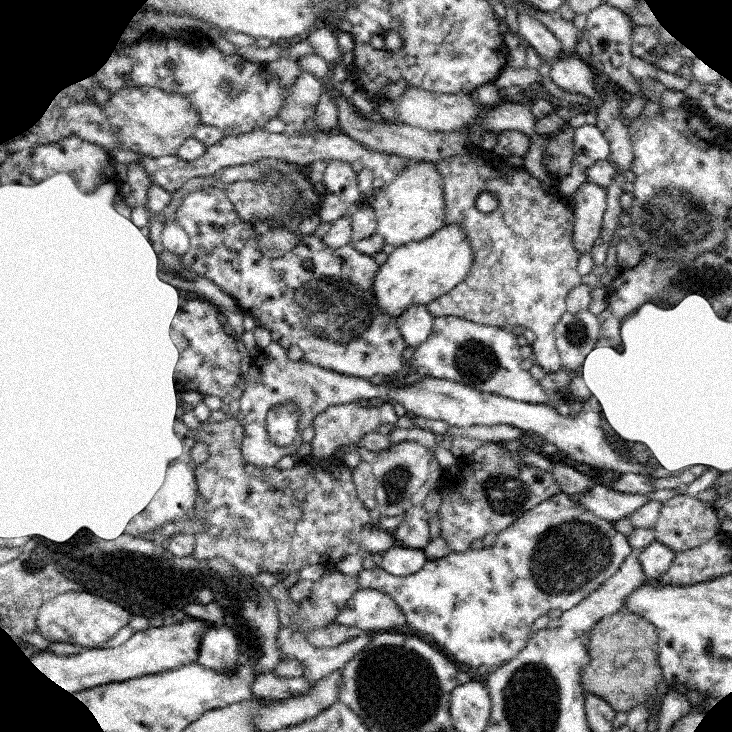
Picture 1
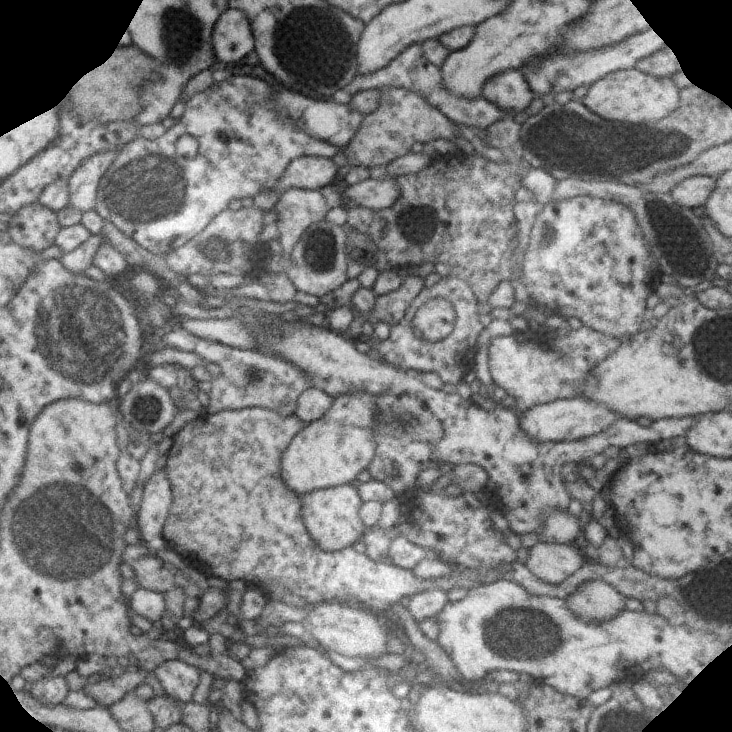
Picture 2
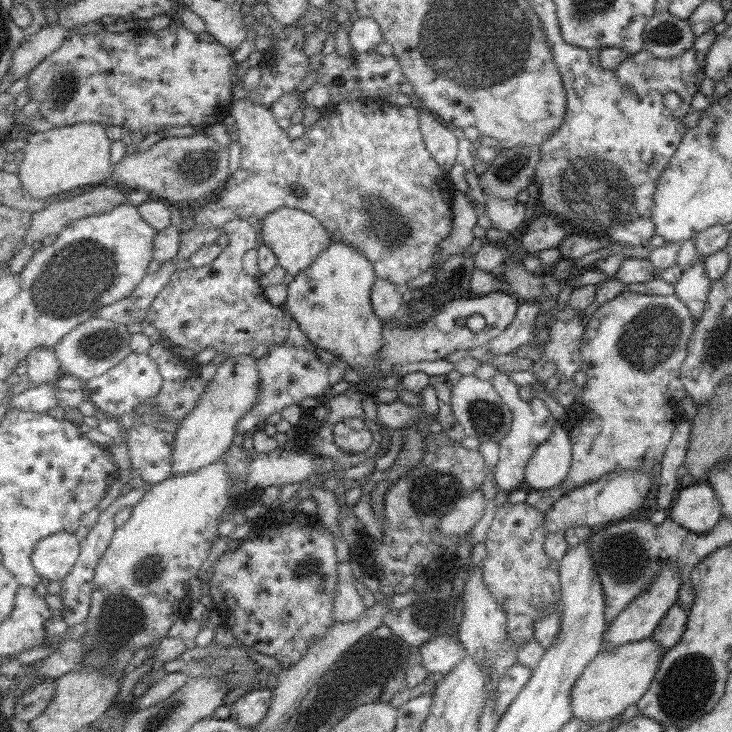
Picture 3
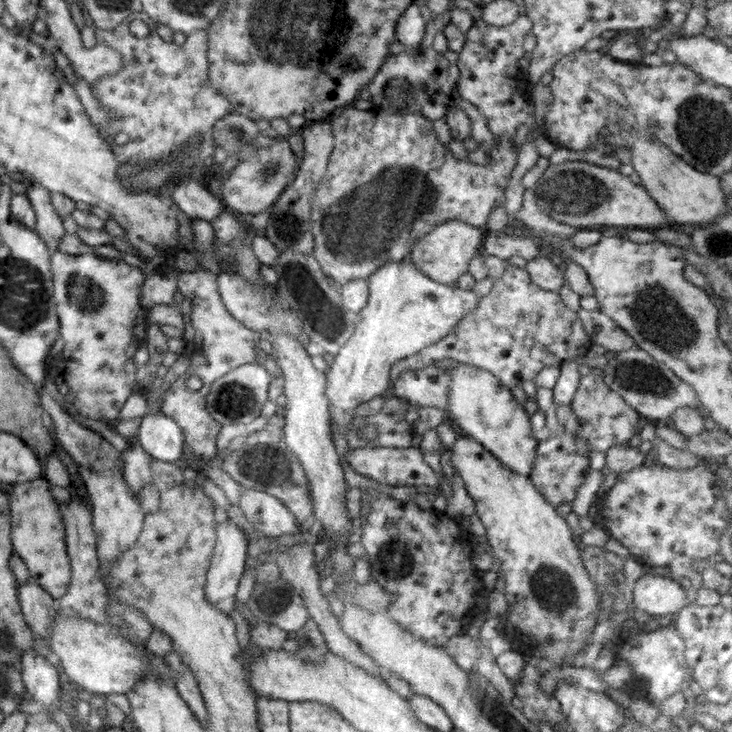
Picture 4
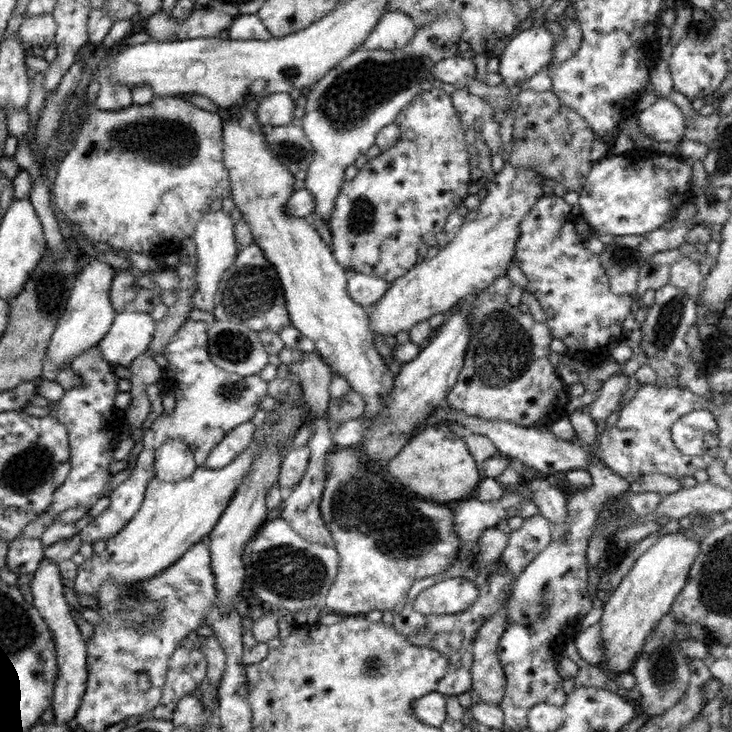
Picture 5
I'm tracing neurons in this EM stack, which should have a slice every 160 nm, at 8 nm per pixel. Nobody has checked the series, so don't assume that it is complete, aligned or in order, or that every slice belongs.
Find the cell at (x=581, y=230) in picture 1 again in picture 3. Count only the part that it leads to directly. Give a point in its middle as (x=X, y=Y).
(x=443, y=143)

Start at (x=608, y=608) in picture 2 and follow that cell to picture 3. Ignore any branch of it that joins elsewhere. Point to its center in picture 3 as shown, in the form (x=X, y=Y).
(x=44, y=368)

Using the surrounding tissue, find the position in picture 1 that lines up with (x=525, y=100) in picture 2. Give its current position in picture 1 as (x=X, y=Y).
(x=191, y=622)

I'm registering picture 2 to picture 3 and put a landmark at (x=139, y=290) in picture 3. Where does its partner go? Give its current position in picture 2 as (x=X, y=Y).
(x=479, y=577)

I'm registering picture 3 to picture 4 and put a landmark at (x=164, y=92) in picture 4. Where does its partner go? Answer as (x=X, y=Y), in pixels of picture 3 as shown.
(x=602, y=121)

